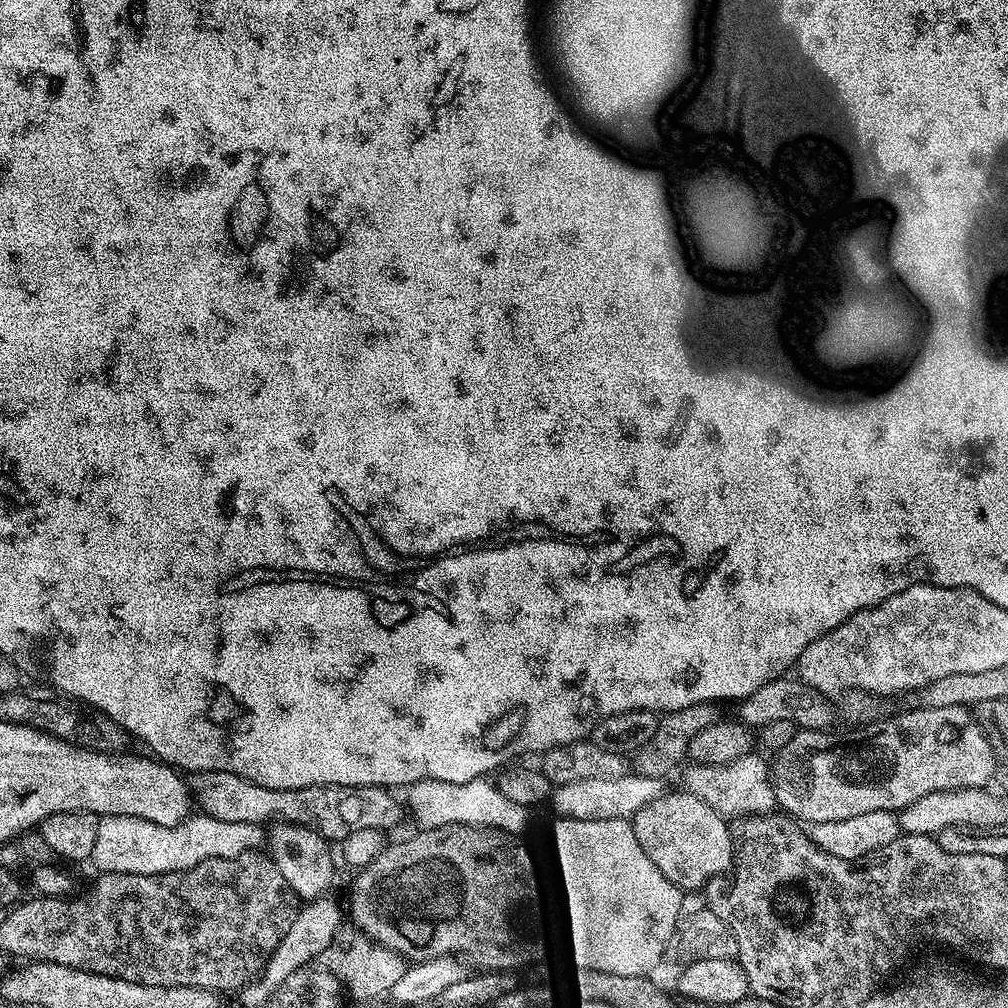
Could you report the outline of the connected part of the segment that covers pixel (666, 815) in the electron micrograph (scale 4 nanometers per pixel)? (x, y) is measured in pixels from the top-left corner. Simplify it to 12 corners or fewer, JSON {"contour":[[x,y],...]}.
{"contour":[[665,791],[630,823],[681,890],[734,864],[730,824]]}

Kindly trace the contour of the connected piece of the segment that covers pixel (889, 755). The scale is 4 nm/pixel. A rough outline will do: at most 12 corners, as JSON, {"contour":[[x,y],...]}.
{"contour":[[973,713],[798,730],[770,764],[809,825],[983,788]]}

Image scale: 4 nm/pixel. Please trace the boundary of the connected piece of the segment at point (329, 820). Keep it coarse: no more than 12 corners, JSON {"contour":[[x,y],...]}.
{"contour":[[189,772],[191,799],[218,822],[299,824],[339,842],[400,816],[373,784],[267,788]]}

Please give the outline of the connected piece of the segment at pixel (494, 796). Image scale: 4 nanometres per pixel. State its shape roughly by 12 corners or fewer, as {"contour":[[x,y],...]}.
{"contour":[[488,778],[407,785],[417,829],[520,834],[529,809]]}

